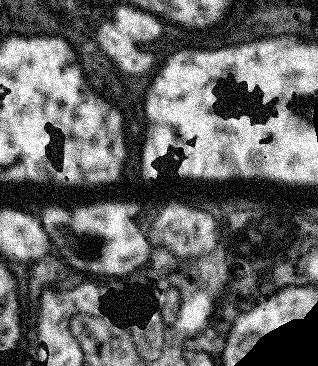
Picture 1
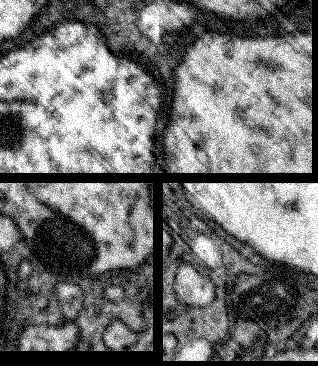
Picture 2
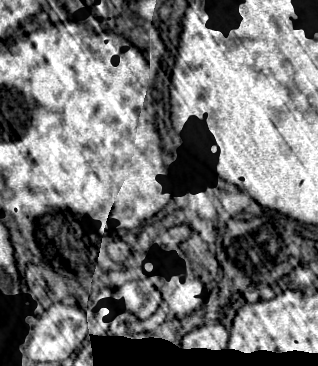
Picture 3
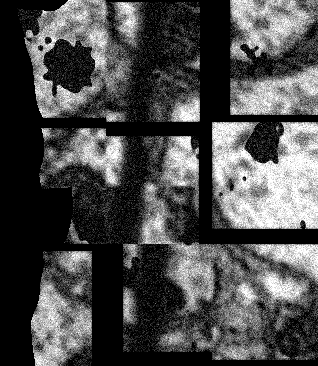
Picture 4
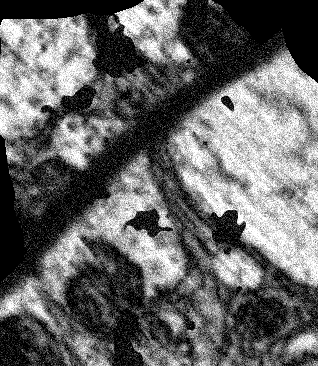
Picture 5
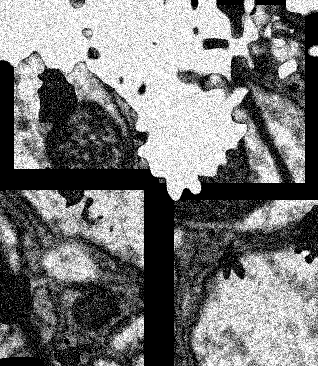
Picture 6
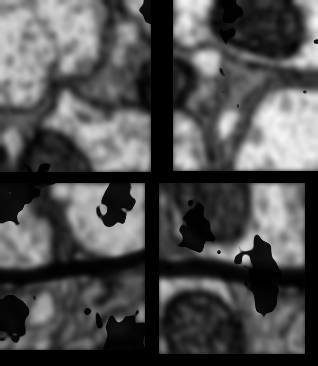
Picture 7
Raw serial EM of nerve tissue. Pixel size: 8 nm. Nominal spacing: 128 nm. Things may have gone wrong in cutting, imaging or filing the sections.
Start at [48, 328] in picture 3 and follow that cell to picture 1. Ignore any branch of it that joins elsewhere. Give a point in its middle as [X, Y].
[58, 351]

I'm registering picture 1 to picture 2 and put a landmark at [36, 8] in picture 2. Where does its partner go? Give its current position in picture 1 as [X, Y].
[4, 30]

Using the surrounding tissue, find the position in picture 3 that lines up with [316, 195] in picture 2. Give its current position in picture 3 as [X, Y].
[305, 136]

